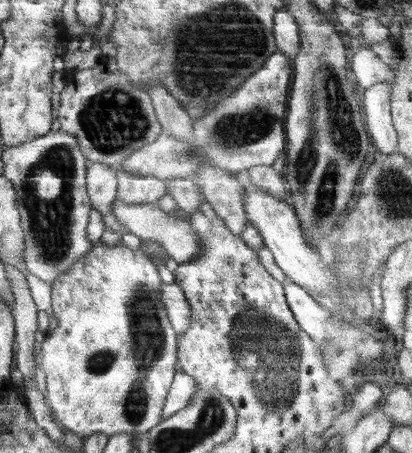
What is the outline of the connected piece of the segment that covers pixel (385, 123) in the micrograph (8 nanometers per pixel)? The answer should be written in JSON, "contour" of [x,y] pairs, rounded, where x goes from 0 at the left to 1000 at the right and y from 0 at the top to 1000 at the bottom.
{"contour":[[[910,183],[881,196],[886,283],[900,309],[900,331],[925,340],[961,336],[961,287],[947,258],[942,183]]]}

